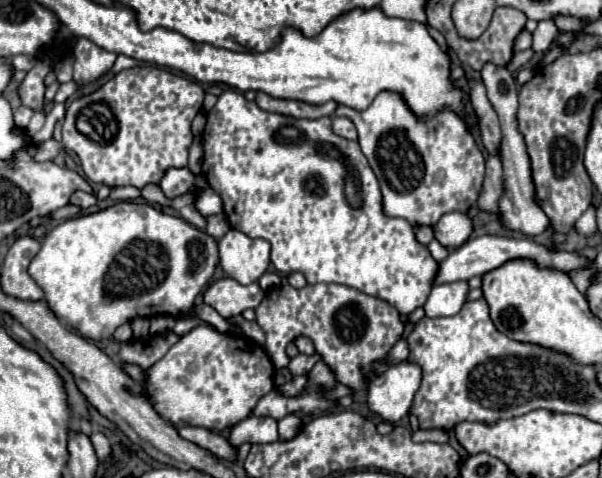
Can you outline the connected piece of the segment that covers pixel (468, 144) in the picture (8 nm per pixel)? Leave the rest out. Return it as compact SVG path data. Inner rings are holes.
M382 91L366 111L338 107L334 115L348 117L356 125L362 153L368 157L370 167L378 177L382 189L382 209L386 215L402 217L414 227L422 227L422 225L434 227L442 215L452 211L468 213L470 207L476 205L478 189L482 189L482 181L484 181L486 163L472 133L466 129L464 121L458 115L450 111L442 111L430 121L418 121L416 115L404 103L404 99L398 93L390 93L390 91Z

